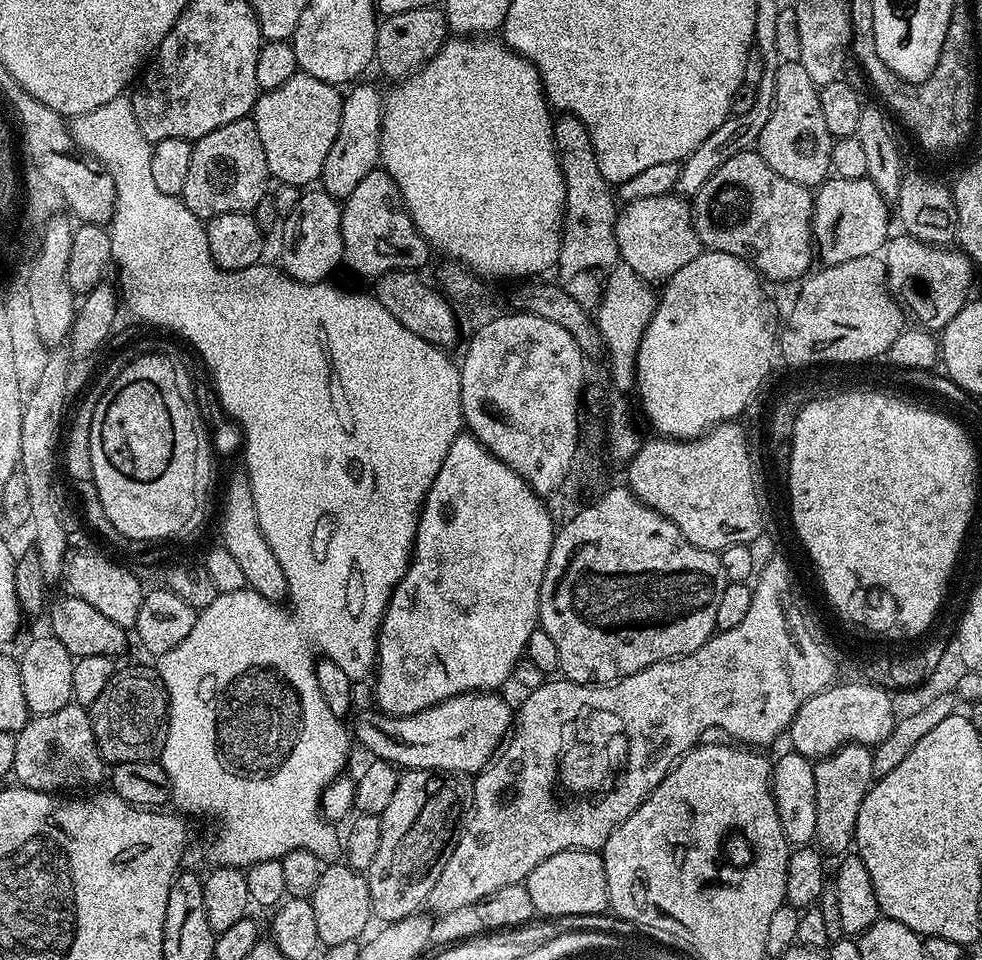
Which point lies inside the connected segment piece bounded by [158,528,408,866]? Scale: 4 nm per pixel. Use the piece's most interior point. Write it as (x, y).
(251, 742)

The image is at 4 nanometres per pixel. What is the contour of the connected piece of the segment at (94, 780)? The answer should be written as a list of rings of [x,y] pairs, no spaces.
[[[73,702],[62,706],[62,710],[54,710],[54,714],[32,716],[24,729],[15,733],[15,737],[11,775],[16,776],[15,783],[19,787],[35,792],[76,794],[79,788],[96,790],[105,783],[106,765],[94,742],[87,707]]]

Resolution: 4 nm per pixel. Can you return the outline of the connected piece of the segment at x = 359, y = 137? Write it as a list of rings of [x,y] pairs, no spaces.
[[[359,84],[351,89],[353,92],[349,96],[347,93],[343,97],[338,138],[334,138],[334,146],[330,146],[330,154],[326,154],[326,162],[320,172],[319,183],[324,191],[337,198],[351,194],[354,186],[358,186],[366,174],[377,171],[380,164],[380,129],[384,117],[382,94],[380,98],[379,90],[372,84]]]

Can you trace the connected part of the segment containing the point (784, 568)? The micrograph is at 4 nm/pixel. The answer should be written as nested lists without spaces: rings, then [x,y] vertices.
[[[772,560],[768,565],[759,569],[758,575],[755,577],[754,583],[752,584],[752,597],[750,598],[750,611],[742,617],[742,622],[738,622],[738,626],[734,626],[734,630],[726,630],[725,632],[717,631],[710,639],[703,644],[698,646],[698,650],[694,650],[688,656],[677,656],[675,660],[663,660],[657,664],[651,664],[646,666],[646,670],[642,670],[638,674],[630,674],[626,678],[616,681],[615,684],[606,684],[603,686],[585,686],[582,684],[575,684],[573,680],[566,680],[563,678],[545,679],[542,686],[538,686],[533,692],[527,693],[521,702],[520,708],[518,704],[518,711],[514,716],[514,727],[507,737],[506,743],[503,745],[502,751],[489,763],[487,768],[481,770],[481,772],[475,777],[474,783],[471,785],[470,791],[472,793],[472,811],[465,823],[464,833],[458,838],[458,846],[454,846],[454,854],[450,854],[450,862],[446,862],[446,866],[442,869],[442,874],[438,877],[438,882],[434,886],[434,890],[430,890],[428,895],[427,907],[433,908],[436,914],[445,914],[453,912],[454,910],[462,910],[462,906],[470,906],[474,902],[478,902],[482,898],[486,898],[486,894],[494,894],[494,890],[502,890],[502,886],[510,886],[511,884],[518,884],[527,881],[528,875],[534,870],[534,866],[538,866],[538,862],[546,862],[546,858],[550,858],[554,854],[559,852],[565,852],[571,848],[580,848],[583,852],[594,852],[603,849],[604,843],[610,838],[610,834],[615,828],[622,822],[626,822],[626,818],[630,818],[630,814],[634,814],[634,810],[638,810],[638,806],[642,806],[642,802],[645,800],[650,793],[656,789],[656,787],[663,782],[666,778],[666,774],[670,771],[673,766],[684,759],[685,752],[691,752],[697,744],[701,743],[702,737],[700,736],[703,732],[708,732],[711,728],[717,728],[720,732],[725,732],[725,737],[731,738],[733,741],[739,742],[744,746],[760,746],[756,744],[772,744],[779,736],[783,737],[787,733],[788,728],[792,725],[792,719],[794,714],[798,714],[798,710],[802,706],[802,702],[806,702],[806,698],[810,698],[814,694],[818,694],[823,688],[829,687],[833,683],[834,677],[834,665],[832,660],[825,654],[822,646],[818,644],[811,637],[810,630],[807,628],[807,619],[802,608],[796,605],[796,596],[792,593],[792,572],[788,569],[788,564],[784,560]]]

